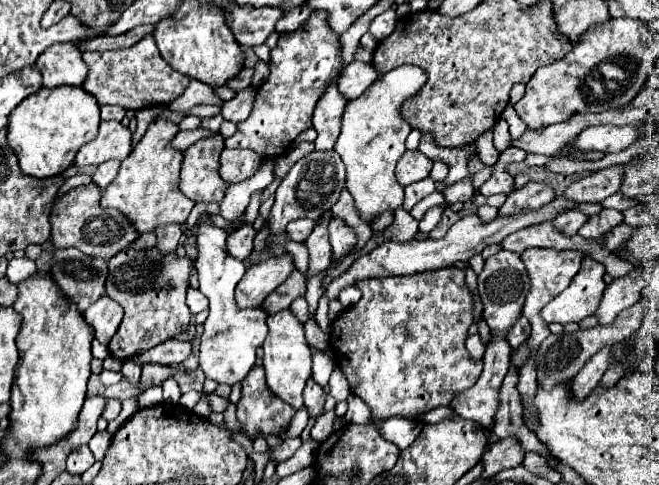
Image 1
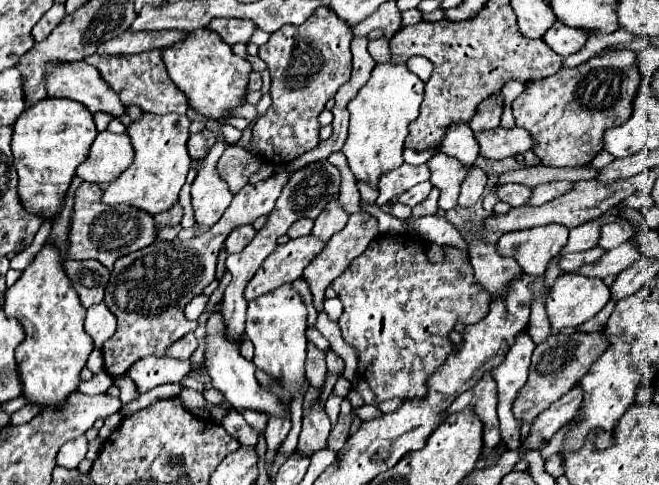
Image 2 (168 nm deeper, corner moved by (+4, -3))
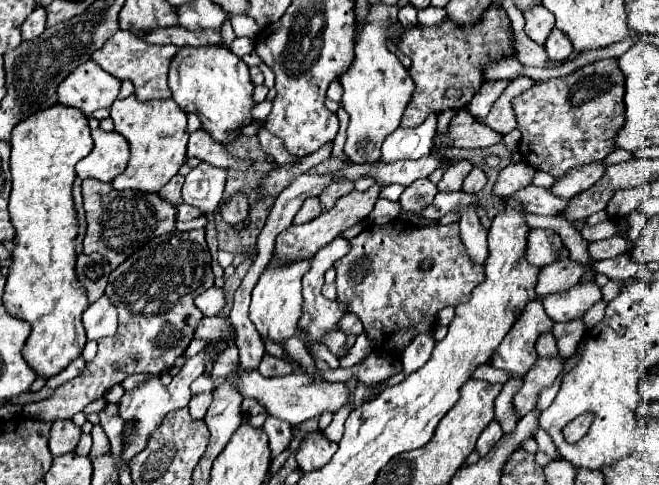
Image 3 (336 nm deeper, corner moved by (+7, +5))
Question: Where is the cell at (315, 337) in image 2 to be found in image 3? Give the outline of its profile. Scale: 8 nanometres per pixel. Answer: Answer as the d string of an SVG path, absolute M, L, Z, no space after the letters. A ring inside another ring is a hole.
M329 330L321 338L323 338L321 342L331 350L331 354L339 356L339 352L343 350L343 344L345 344L345 334L339 332L339 330Z

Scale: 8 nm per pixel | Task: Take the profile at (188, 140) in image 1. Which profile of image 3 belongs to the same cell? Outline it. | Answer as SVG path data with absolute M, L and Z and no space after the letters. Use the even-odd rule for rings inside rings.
M203 128L201 130L195 130L191 132L189 136L189 144L187 144L187 156L195 156L207 164L213 164L217 168L241 168L241 170L247 170L249 168L249 162L245 160L235 160L231 156L227 156L223 150L221 150L221 144L217 144L209 132L205 132Z

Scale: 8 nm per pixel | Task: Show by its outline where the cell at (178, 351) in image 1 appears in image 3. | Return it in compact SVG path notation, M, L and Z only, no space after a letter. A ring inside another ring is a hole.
M213 316L213 318L203 318L199 322L193 338L211 340L211 338L223 338L223 334L227 334L227 338L233 338L233 326L231 326L229 318Z

